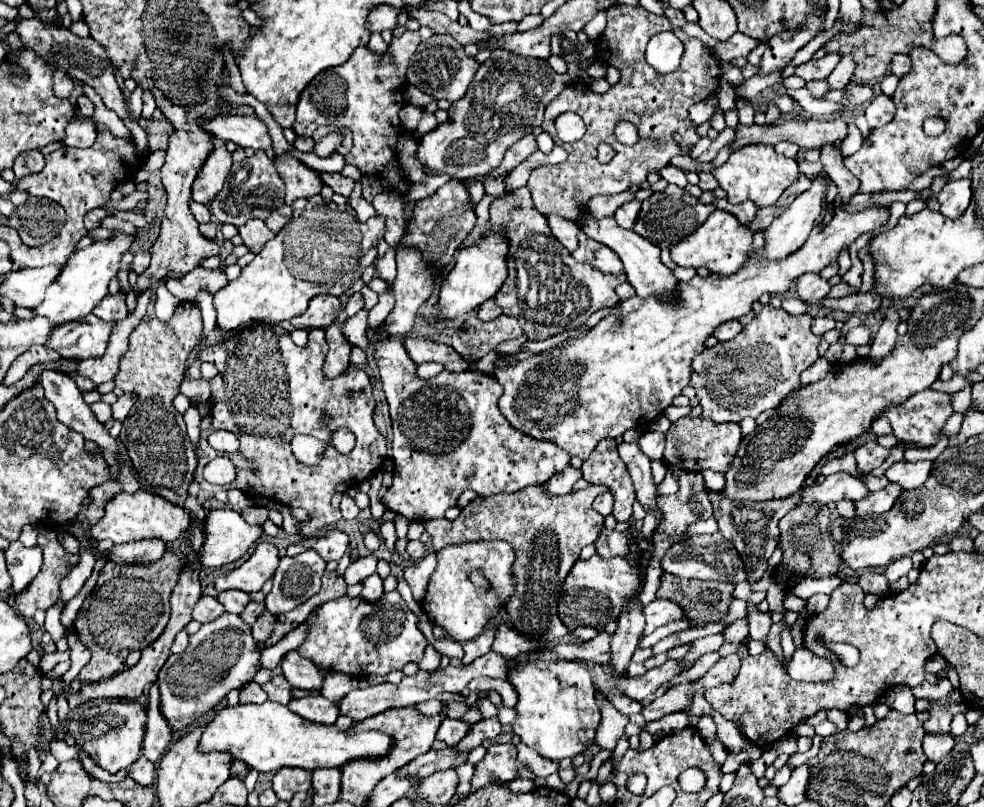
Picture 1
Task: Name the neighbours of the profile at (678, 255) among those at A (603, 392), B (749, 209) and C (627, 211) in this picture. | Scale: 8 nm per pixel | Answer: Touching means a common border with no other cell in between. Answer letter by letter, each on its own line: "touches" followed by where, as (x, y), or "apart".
A: touches (735, 271)
B: touches (733, 214)
C: apart

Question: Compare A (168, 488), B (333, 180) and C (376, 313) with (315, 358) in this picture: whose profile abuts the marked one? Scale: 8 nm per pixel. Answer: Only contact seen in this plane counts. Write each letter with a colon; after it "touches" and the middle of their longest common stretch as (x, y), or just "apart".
A: touches (197, 460)
B: apart
C: apart

